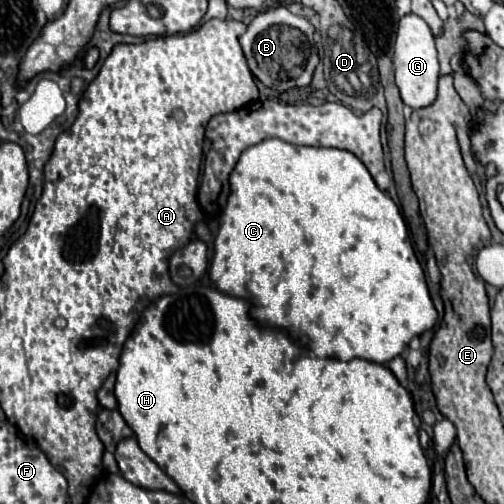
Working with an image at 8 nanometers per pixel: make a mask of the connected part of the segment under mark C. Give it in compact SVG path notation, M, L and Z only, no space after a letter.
M268 138L262 140L256 146L250 146L242 152L238 164L234 166L230 174L230 194L226 208L220 216L220 228L218 236L214 240L214 258L210 264L210 278L216 284L216 288L224 294L232 294L236 298L246 298L254 302L252 318L266 324L280 328L288 332L290 336L306 342L306 346L312 350L314 356L330 356L338 360L352 360L352 358L364 358L376 364L386 364L394 356L398 356L408 342L414 336L420 336L426 330L432 330L436 324L436 308L430 300L424 270L414 254L412 240L406 228L406 222L394 204L394 200L382 192L374 178L370 176L368 168L362 164L358 156L354 156L348 150L340 148L324 148L324 146L294 146L290 142L284 142L280 138Z

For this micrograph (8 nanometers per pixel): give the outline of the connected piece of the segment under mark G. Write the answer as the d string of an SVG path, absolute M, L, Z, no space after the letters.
M406 14L400 18L394 46L394 68L396 68L396 86L400 88L404 104L408 104L410 108L424 108L434 102L440 76L438 52L430 26L416 14Z

